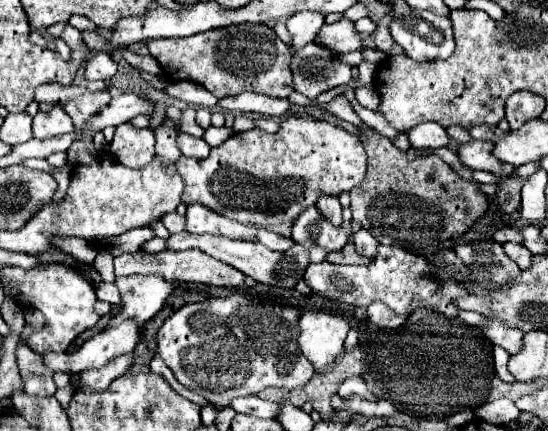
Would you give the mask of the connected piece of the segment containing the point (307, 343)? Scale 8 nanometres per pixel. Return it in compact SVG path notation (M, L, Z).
M305 312L299 322L297 344L315 366L315 372L325 372L335 366L343 354L343 342L349 332L349 318L327 312Z

